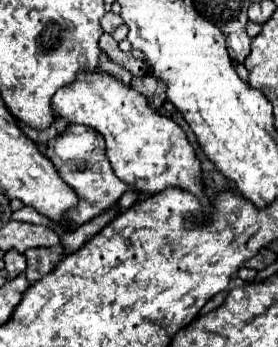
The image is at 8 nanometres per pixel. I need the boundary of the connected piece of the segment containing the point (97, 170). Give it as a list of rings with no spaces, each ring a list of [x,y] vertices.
[[[70,124],[62,136],[56,136],[52,142],[48,142],[46,156],[52,160],[60,176],[64,176],[64,182],[70,184],[80,198],[78,206],[68,212],[74,224],[90,222],[94,216],[114,206],[120,200],[120,196],[128,190],[128,186],[120,178],[116,178],[114,170],[110,168],[104,138],[94,128],[82,124]]]

